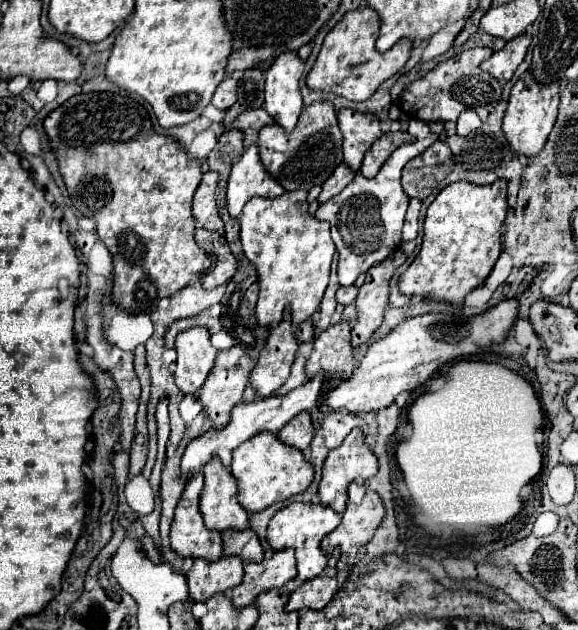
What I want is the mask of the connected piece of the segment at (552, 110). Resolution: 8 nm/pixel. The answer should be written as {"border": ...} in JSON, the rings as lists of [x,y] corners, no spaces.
{"border":[[[524,73],[520,81],[512,87],[508,107],[502,119],[502,131],[508,141],[510,153],[516,157],[534,157],[542,151],[546,137],[550,135],[550,129],[554,127],[556,115],[558,115],[558,85],[538,85],[530,73]]]}

